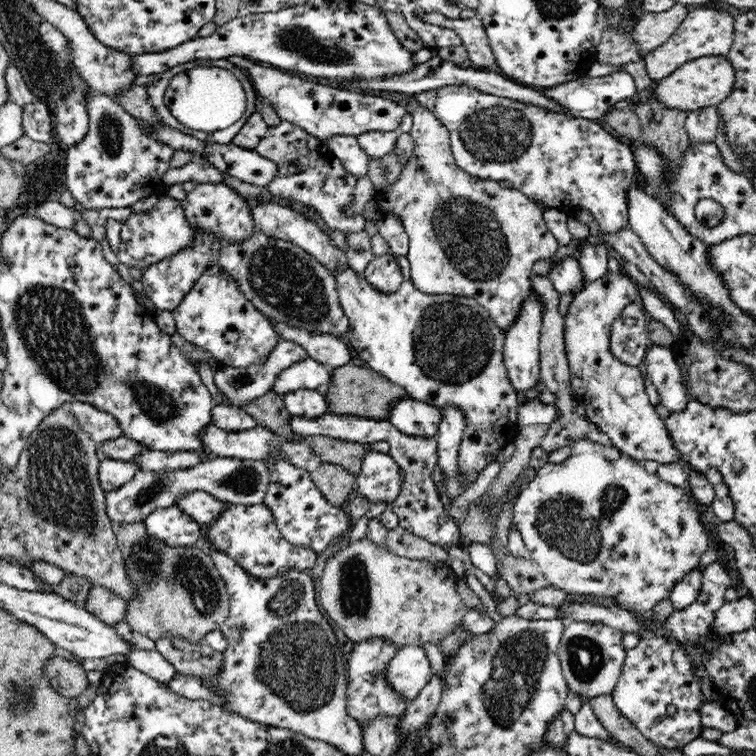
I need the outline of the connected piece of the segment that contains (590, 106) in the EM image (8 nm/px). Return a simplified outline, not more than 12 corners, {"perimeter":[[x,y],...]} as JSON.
{"perimeter":[[630,73],[540,88],[572,116],[594,120],[636,94]]}

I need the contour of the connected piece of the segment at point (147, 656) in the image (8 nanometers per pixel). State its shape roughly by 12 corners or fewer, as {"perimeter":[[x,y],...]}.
{"perimeter":[[133,650],[127,662],[160,683],[177,672],[157,651]]}

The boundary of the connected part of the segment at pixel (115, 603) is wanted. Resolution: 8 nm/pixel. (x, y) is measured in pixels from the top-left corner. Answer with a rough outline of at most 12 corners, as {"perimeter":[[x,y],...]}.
{"perimeter":[[92,585],[84,607],[114,626],[125,620],[127,603]]}

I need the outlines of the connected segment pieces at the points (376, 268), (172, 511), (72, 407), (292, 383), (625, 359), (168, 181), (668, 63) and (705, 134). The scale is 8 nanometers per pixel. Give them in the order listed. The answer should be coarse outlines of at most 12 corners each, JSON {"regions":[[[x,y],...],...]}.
{"regions":[[[391,252],[373,257],[364,275],[384,293],[406,278]],[[175,505],[152,512],[144,525],[168,546],[192,547],[200,523]],[[84,402],[65,407],[96,444],[123,436],[114,416]],[[308,356],[282,372],[281,395],[300,389],[322,395],[332,371]],[[628,304],[611,326],[610,352],[643,368],[648,314]],[[192,160],[170,168],[162,186],[180,182],[224,183],[225,174],[209,163]],[[689,7],[668,41],[643,58],[653,81],[685,62],[727,56],[735,18]],[[715,106],[687,113],[691,144],[714,142],[719,114]]]}

